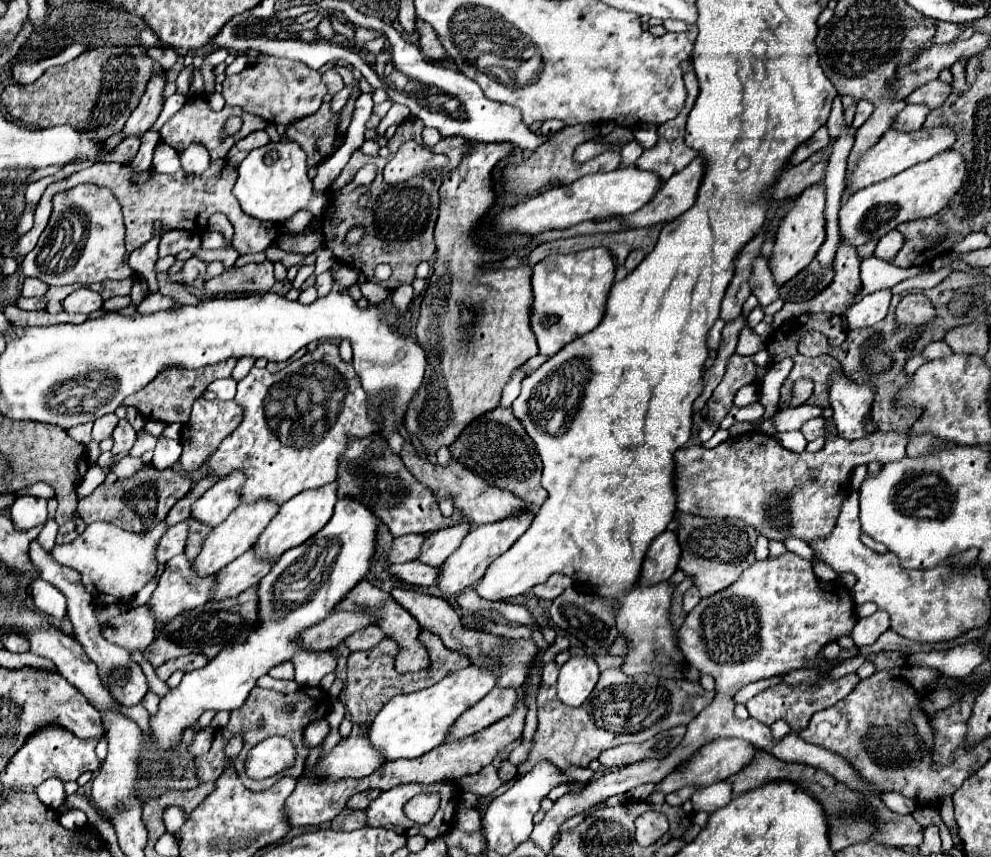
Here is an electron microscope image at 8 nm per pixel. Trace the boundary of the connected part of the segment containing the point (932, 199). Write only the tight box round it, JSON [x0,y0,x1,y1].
[839,149,965,247]

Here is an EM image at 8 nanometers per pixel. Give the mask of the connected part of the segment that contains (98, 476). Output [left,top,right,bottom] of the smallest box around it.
[77,469,107,498]

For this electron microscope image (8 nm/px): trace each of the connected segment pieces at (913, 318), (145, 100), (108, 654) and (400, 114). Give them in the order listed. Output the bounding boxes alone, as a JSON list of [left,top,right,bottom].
[[895,293,935,325],[123,73,165,135],[29,539,147,707],[376,103,410,135]]

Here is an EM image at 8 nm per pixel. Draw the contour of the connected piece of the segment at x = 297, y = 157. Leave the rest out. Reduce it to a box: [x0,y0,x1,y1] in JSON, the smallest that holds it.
[233,141,329,223]

